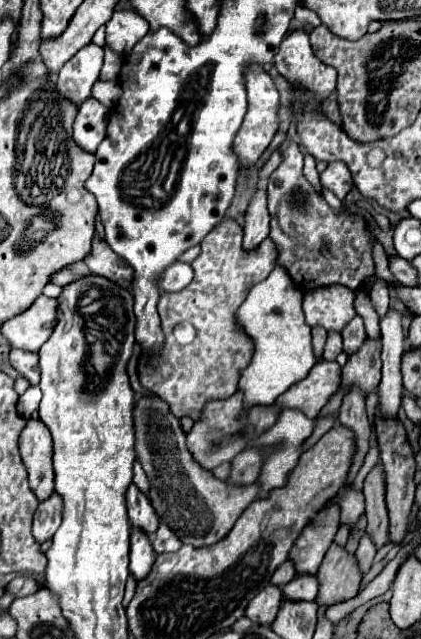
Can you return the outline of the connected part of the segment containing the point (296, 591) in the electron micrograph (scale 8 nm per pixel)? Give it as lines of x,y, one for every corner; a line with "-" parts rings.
295,576
295,580
283,588
283,594
291,600
315,600
319,594
319,584
315,576

